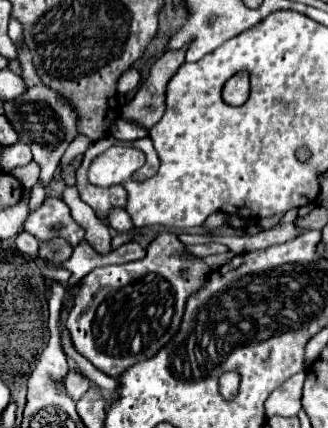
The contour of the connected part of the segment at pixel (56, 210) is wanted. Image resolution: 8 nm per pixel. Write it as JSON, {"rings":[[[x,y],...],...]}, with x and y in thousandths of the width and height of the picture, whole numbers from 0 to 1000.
{"rings":[[[140,465],[104,498],[85,502],[73,535],[104,554],[146,563],[159,554],[195,554],[220,572],[256,558],[256,535],[213,507],[213,488],[183,465]]]}

